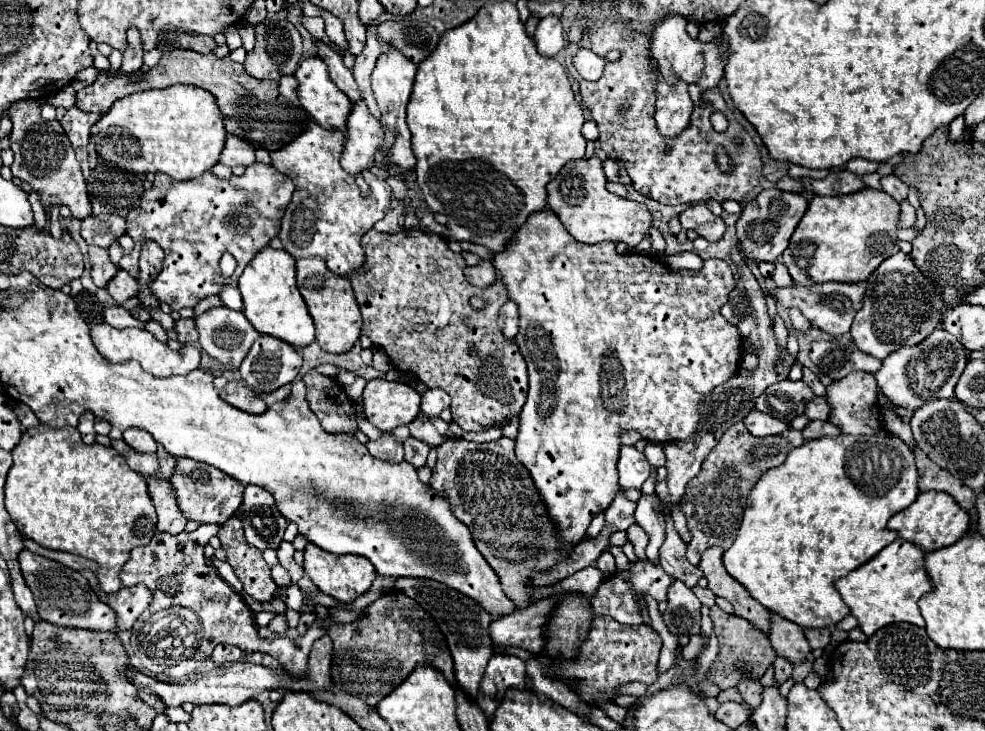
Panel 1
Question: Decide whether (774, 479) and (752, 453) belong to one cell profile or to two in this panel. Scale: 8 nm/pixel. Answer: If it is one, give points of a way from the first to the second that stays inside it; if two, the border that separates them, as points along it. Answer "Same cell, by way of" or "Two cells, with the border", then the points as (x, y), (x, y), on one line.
Two cells, with the border (741, 523), (752, 487), (756, 485), (766, 471), (782, 465), (788, 453), (796, 447), (803, 445), (805, 441)

